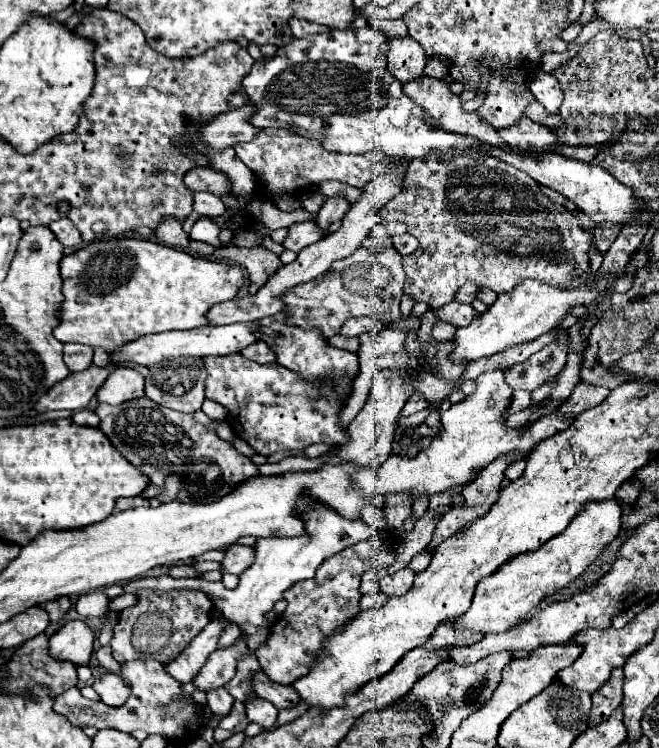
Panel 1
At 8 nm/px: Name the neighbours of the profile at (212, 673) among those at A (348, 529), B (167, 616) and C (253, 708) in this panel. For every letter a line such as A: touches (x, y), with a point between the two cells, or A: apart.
A: touches (235, 672)
B: apart
C: apart

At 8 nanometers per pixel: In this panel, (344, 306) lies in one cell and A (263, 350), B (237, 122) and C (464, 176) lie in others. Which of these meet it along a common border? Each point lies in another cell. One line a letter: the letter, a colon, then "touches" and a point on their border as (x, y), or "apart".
A: apart
B: apart
C: touches (404, 274)

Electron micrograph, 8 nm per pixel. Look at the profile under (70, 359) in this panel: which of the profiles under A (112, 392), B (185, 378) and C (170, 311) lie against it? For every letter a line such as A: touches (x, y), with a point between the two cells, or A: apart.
A: apart
B: apart
C: touches (79, 343)

